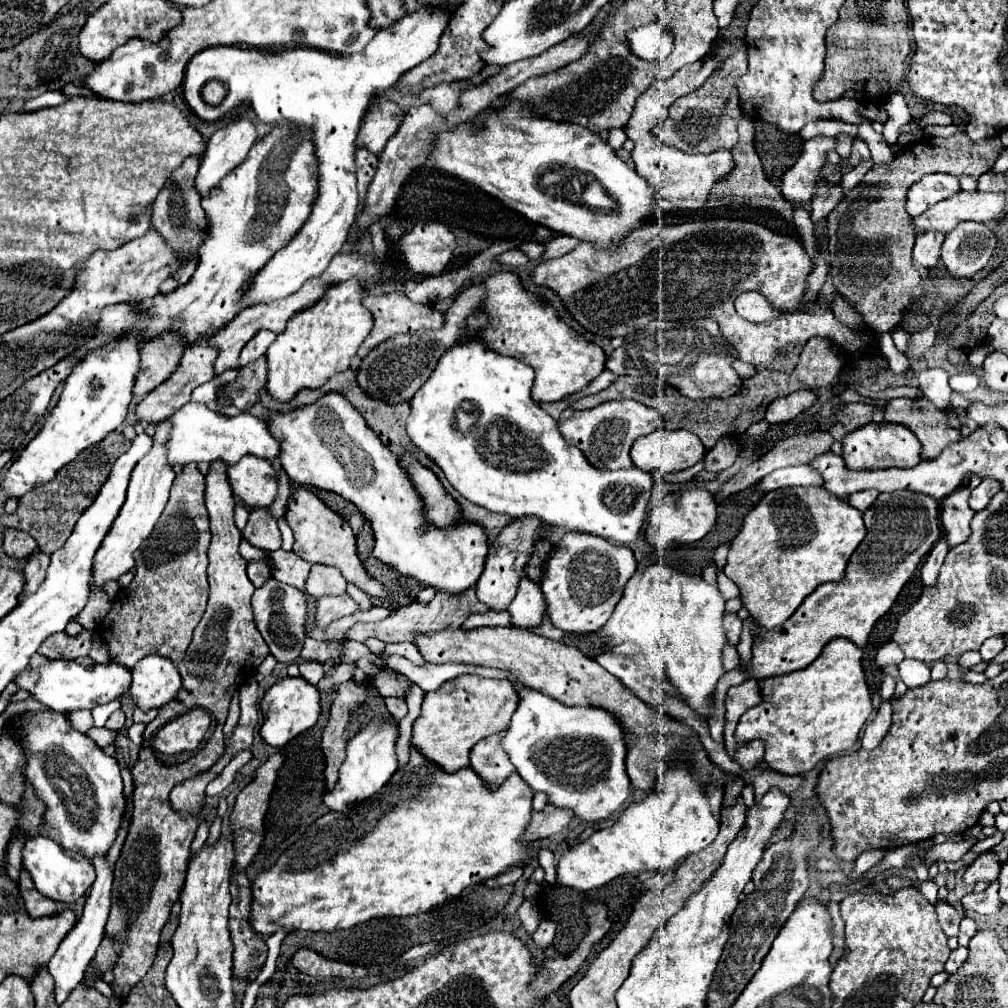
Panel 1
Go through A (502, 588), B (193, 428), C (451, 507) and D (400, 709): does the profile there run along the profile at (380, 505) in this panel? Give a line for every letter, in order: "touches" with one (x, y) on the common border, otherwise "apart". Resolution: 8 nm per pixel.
A: touches (484, 565)
B: touches (275, 437)
C: touches (422, 499)
D: apart

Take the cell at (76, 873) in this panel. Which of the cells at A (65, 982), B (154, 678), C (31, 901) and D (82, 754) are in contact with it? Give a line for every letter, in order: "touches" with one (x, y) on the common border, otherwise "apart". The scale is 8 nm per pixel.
A: touches (95, 874)
B: apart
C: touches (35, 888)
D: touches (65, 848)

